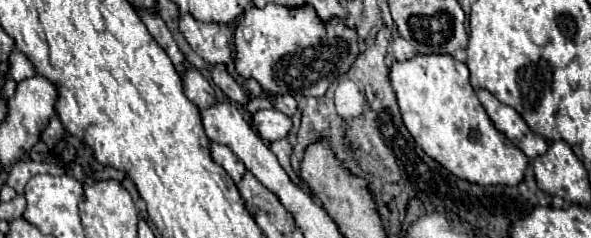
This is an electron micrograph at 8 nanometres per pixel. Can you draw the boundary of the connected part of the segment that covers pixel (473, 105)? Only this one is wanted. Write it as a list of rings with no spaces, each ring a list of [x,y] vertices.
[[[418,55],[410,61],[394,63],[390,81],[406,129],[450,173],[478,185],[518,185],[524,179],[528,157],[496,131],[470,85],[470,71],[464,63],[452,55]]]

